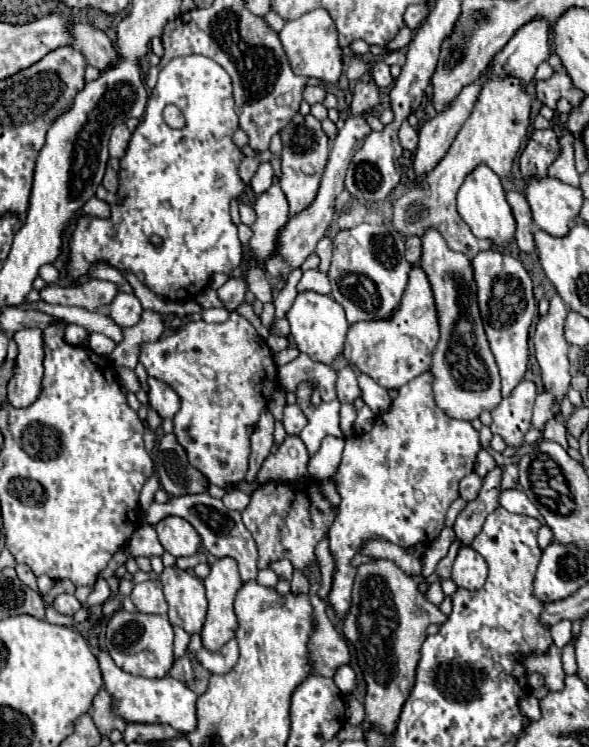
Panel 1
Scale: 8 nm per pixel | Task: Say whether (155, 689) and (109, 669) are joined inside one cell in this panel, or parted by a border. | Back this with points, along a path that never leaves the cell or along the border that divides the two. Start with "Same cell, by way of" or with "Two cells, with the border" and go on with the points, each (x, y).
Same cell, by way of (129, 688)

